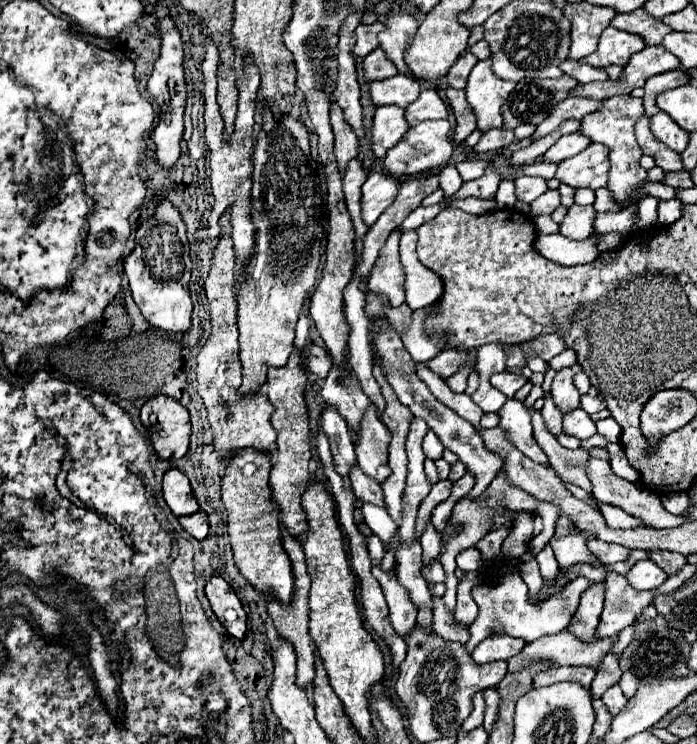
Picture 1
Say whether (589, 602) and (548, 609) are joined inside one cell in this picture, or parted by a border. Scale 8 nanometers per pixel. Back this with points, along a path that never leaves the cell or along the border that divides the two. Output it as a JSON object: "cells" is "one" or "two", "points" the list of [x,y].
{"cells":"two","points":[[568,618],[572,617],[572,615],[575,613],[575,610],[578,606],[580,595],[592,583]]}

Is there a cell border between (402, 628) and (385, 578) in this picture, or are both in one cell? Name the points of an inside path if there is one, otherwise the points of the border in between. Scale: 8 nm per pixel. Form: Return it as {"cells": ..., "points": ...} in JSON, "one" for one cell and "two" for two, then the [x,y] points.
{"cells":"one","points":[[387,586]]}

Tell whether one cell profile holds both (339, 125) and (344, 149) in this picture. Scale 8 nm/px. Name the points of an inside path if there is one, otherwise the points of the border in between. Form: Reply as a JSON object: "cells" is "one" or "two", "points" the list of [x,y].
{"cells":"one","points":[[343,137]]}

